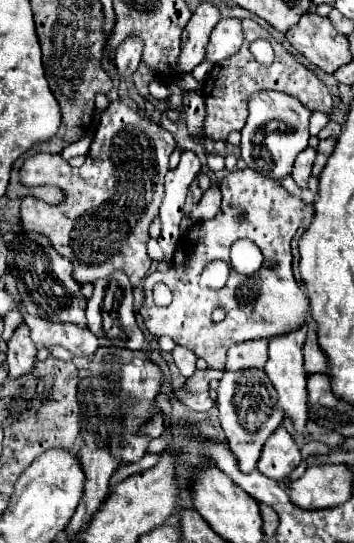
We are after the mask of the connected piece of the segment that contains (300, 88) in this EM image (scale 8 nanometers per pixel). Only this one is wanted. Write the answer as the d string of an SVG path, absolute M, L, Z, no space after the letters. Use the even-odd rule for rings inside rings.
M244 19L242 21L242 31L244 31L244 43L242 43L242 49L234 55L234 63L230 59L230 61L222 61L222 63L214 65L214 69L210 71L210 75L206 75L206 79L204 79L202 93L204 93L204 103L206 103L206 123L204 123L202 143L206 141L206 135L210 135L214 141L226 141L226 137L228 137L230 131L240 131L242 125L246 123L246 113L248 113L246 101L248 101L250 93L258 93L262 89L278 89L278 91L292 93L310 111L330 113L330 109L332 109L332 97L330 97L326 85L310 69L306 69L302 63L298 63L294 59L294 55L290 55L256 21ZM256 39L266 39L272 45L272 49L274 49L274 61L272 61L270 67L260 65L254 59L254 55L250 53L250 43L256 41Z

